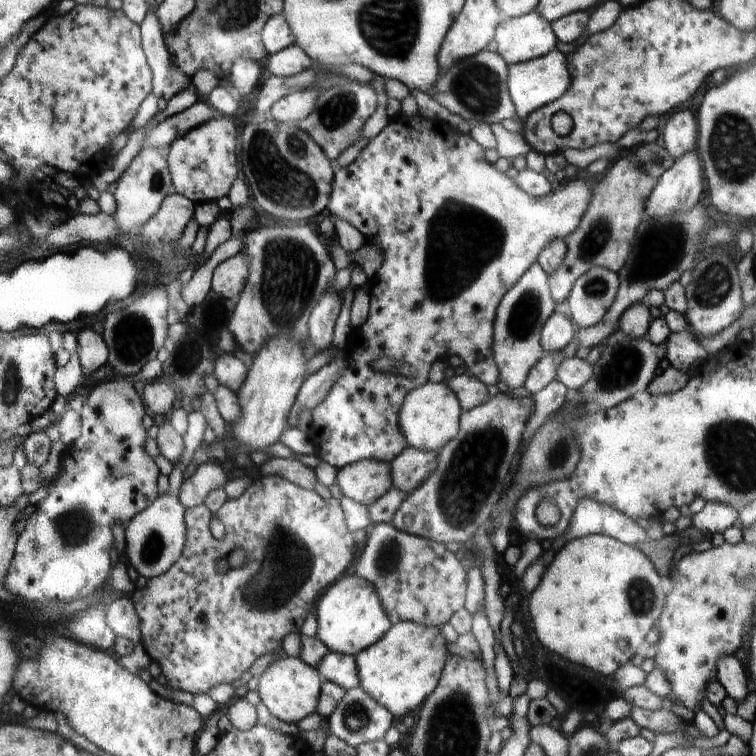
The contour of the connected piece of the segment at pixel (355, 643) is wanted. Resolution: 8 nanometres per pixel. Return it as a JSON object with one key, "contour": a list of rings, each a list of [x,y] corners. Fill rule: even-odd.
{"contour":[[[343,576],[339,582],[335,582],[317,602],[315,608],[317,616],[317,636],[331,648],[331,652],[341,652],[349,656],[359,656],[367,648],[379,644],[391,632],[393,622],[383,608],[383,598],[379,596],[379,590],[361,576]]]}

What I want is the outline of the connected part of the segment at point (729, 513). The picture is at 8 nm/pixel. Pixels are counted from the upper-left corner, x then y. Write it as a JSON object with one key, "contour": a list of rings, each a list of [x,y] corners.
{"contour":[[[705,502],[705,506],[691,516],[691,526],[699,530],[701,534],[723,534],[725,528],[733,526],[737,518],[737,510],[725,504],[715,504],[715,502]]]}

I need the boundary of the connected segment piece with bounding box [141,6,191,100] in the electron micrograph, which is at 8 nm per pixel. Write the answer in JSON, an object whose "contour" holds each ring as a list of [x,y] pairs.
{"contour":[[[153,6],[151,14],[145,18],[141,28],[143,28],[143,48],[147,52],[147,60],[155,74],[153,94],[159,100],[171,100],[191,84],[191,78],[181,68],[177,68],[177,64],[175,66],[171,64],[173,56],[167,48],[165,28],[159,18],[157,6]]]}

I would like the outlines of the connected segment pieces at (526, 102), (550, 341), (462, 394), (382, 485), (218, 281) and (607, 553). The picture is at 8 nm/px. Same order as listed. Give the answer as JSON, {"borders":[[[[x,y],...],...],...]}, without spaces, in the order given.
{"borders":[[[[559,50],[549,52],[547,56],[543,56],[539,60],[529,60],[523,64],[507,66],[507,90],[509,90],[511,102],[515,106],[515,114],[519,116],[519,120],[525,120],[535,110],[539,110],[539,108],[551,104],[553,100],[557,100],[559,96],[563,96],[563,92],[567,92],[569,84],[571,84],[571,74],[567,68],[567,56],[563,56]]],[[[551,314],[547,318],[547,322],[541,328],[541,346],[545,354],[555,354],[561,348],[567,348],[567,344],[571,344],[571,340],[575,338],[575,326],[571,324],[571,320],[567,316],[561,314]]],[[[471,372],[463,374],[463,376],[455,376],[451,380],[447,380],[447,384],[455,390],[455,394],[459,396],[463,410],[475,410],[483,404],[489,402],[489,392],[487,392],[487,384],[479,378],[475,378]]],[[[363,460],[339,470],[339,488],[343,496],[363,504],[377,504],[393,488],[393,468],[387,462]]],[[[237,254],[231,260],[225,260],[223,264],[219,264],[213,272],[213,290],[227,296],[227,298],[235,298],[239,296],[245,288],[247,288],[247,280],[249,280],[249,268],[245,262],[243,254]]],[[[601,534],[575,538],[567,542],[559,554],[555,554],[541,578],[539,588],[527,596],[533,632],[541,646],[561,658],[591,668],[603,676],[613,676],[635,654],[635,648],[645,642],[645,634],[665,610],[663,602],[667,602],[667,598],[659,582],[661,578],[653,570],[653,562],[639,548],[625,546]]]]}

